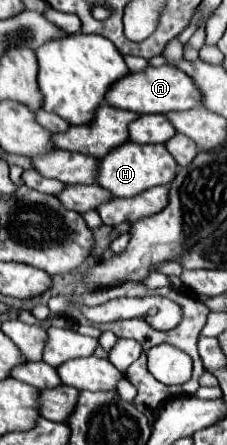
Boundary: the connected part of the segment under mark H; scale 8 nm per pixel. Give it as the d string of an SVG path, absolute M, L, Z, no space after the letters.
M124 143L122 147L116 147L100 161L98 179L96 183L104 189L108 189L114 197L134 197L144 193L150 187L168 185L176 177L178 163L168 153L164 145L138 145L138 143Z

